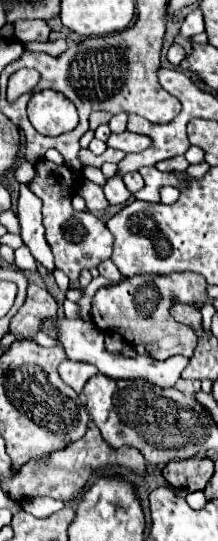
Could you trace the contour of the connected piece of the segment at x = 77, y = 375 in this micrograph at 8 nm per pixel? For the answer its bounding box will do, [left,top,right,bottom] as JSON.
[59,361,97,393]

